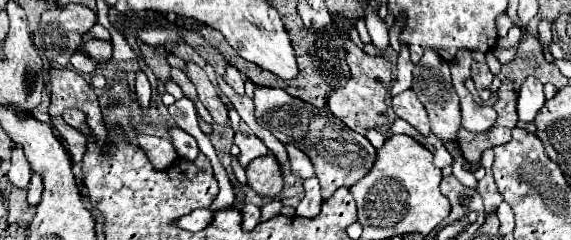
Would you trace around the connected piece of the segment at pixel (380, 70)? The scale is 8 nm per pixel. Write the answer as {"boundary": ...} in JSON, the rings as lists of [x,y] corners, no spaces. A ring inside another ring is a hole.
{"boundary":[[[351,39],[343,41],[343,49],[345,49],[345,61],[351,69],[351,75],[347,79],[347,83],[343,87],[337,87],[331,91],[329,99],[327,99],[327,109],[339,117],[349,129],[365,135],[367,129],[375,129],[381,125],[387,125],[387,95],[389,95],[389,87],[393,83],[393,75],[391,75],[391,61],[379,53],[375,57],[367,55],[363,49],[359,49]]]}

